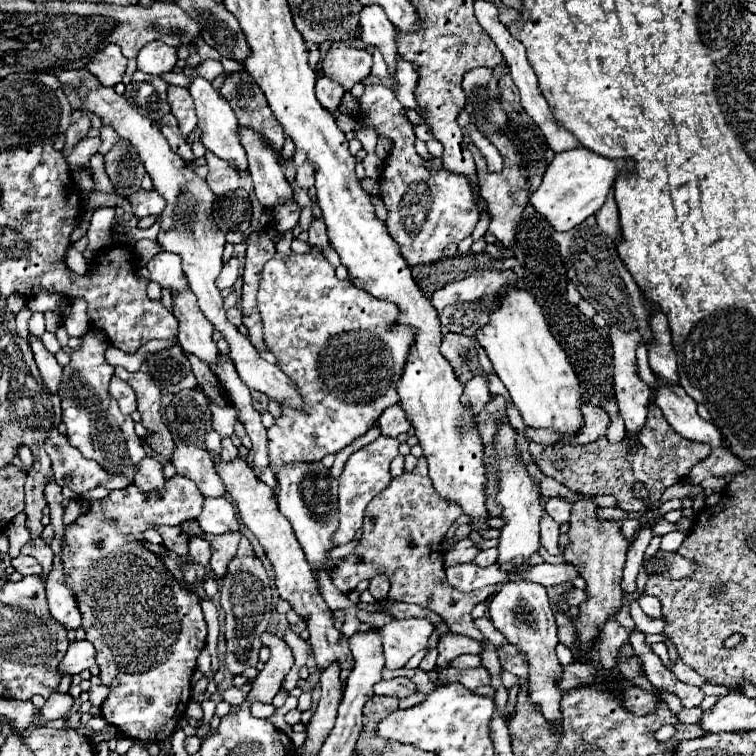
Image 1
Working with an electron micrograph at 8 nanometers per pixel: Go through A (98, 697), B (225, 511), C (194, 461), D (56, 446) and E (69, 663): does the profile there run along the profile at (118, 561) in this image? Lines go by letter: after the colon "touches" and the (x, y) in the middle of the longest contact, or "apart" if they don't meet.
A: touches (108, 693)
B: touches (202, 508)
C: touches (193, 482)
D: touches (121, 487)
E: touches (94, 649)

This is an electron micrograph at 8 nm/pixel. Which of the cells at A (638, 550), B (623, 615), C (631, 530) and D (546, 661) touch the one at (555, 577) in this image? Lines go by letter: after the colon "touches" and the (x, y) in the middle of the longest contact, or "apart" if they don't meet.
A: apart
B: apart
C: apart
D: touches (533, 581)

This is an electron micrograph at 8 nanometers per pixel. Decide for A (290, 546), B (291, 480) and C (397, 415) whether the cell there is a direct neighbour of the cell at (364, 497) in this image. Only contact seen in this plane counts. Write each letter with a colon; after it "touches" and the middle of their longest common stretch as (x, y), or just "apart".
A: apart
B: touches (338, 515)
C: touches (388, 436)

